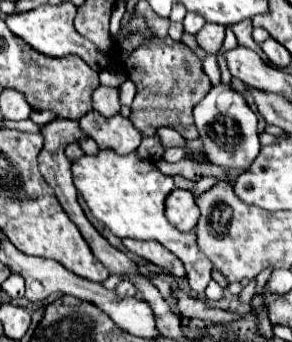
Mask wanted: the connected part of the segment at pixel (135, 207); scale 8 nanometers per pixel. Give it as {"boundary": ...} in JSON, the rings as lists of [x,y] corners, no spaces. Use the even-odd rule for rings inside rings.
{"boundary":[[[100,149],[96,155],[82,155],[72,161],[74,185],[82,193],[92,215],[102,221],[116,237],[134,237],[134,239],[156,239],[166,249],[174,251],[186,265],[190,287],[196,293],[202,293],[210,283],[212,265],[206,255],[196,245],[196,233],[178,233],[164,217],[164,199],[174,189],[170,175],[158,171],[150,159],[142,159],[136,151],[128,155],[118,155],[114,149]]]}

